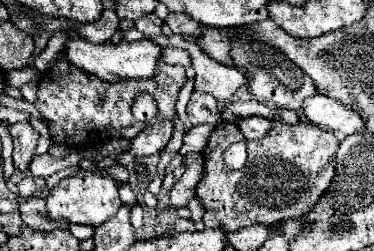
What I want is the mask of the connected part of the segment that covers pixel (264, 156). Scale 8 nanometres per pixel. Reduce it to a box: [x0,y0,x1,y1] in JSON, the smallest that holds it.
[197,122,339,234]

